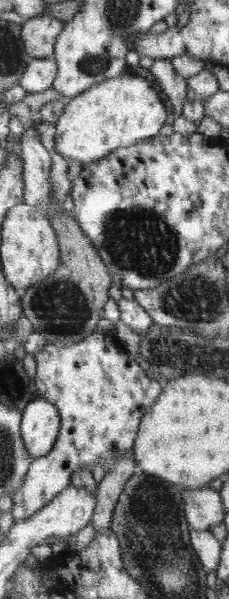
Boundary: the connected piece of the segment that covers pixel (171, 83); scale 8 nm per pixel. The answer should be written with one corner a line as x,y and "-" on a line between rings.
158,58
149,71
157,80
157,86
168,98
168,104
173,108
175,117
183,116
184,102
188,98
188,79
180,76
170,58

